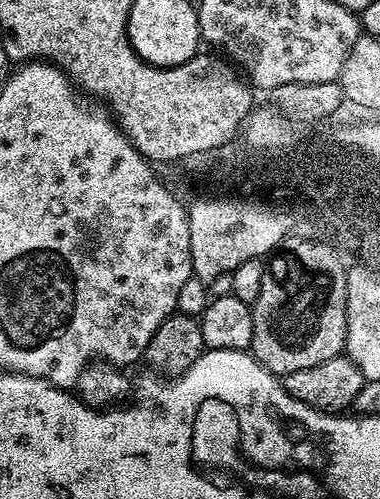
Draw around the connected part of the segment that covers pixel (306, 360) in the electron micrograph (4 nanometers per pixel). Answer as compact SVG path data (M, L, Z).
M294 240L268 258L259 299L251 306L251 352L270 373L284 375L342 356L347 331L347 265L341 258L331 244L304 240Z

